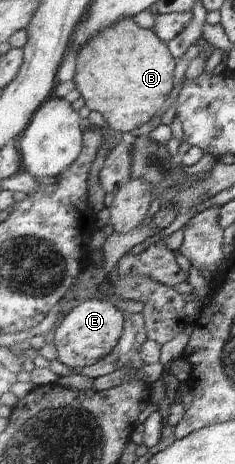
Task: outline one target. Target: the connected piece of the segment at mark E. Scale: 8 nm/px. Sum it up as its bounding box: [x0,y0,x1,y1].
[54,299,126,369]

